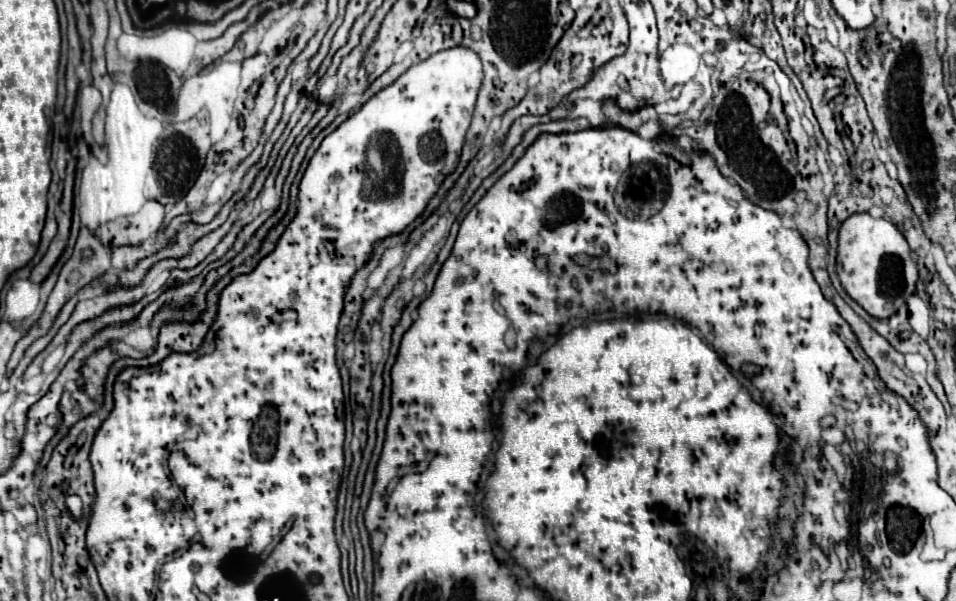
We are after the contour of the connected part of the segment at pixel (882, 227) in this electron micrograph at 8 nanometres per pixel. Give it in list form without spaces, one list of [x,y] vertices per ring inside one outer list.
[[[852,214],[844,220],[838,234],[838,278],[852,300],[856,300],[870,316],[888,320],[914,294],[918,268],[910,256],[910,248],[902,232],[888,218],[872,218],[870,214]]]

